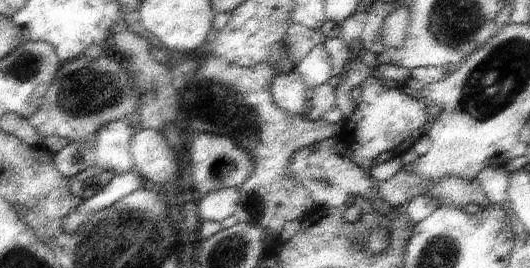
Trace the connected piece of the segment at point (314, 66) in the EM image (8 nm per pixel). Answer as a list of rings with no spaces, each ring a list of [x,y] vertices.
[[[318,44],[314,46],[306,58],[302,58],[296,68],[294,68],[302,80],[304,80],[304,86],[306,90],[312,88],[316,90],[318,86],[326,84],[330,78],[332,78],[332,70],[330,70],[330,56],[328,52],[324,50],[324,44]]]

